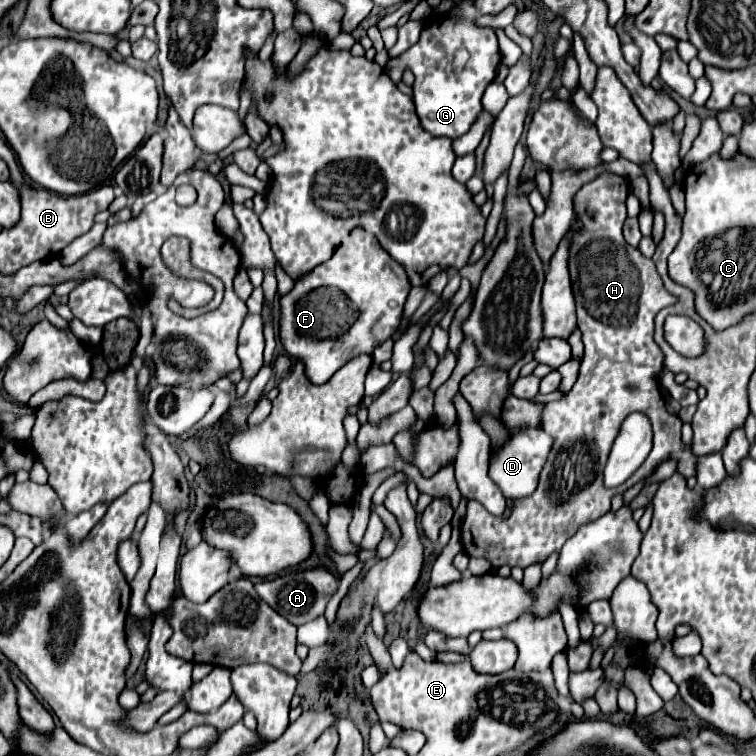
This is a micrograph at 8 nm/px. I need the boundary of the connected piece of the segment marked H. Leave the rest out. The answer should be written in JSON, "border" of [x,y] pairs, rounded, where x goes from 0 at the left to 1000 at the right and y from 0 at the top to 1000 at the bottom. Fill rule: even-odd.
{"border":[[[796,228],[786,238],[775,241],[757,262],[759,283],[786,283],[780,294],[772,294],[767,304],[759,307],[754,320],[754,339],[751,339],[751,357],[754,357],[754,373],[757,373],[757,389],[762,397],[762,418],[765,418],[765,434],[770,437],[772,450],[772,476],[767,481],[767,500],[754,516],[754,521],[738,532],[725,532],[717,548],[717,566],[733,579],[733,590],[728,595],[728,606],[722,616],[717,619],[712,646],[701,659],[690,659],[680,664],[680,672],[675,675],[672,685],[664,683],[648,683],[646,675],[640,675],[630,661],[616,664],[616,683],[611,690],[611,722],[619,735],[635,735],[643,738],[653,751],[661,751],[664,746],[688,749],[696,751],[709,743],[720,743],[728,733],[741,730],[746,717],[757,712],[767,696],[791,688],[802,677],[807,677],[807,664],[815,653],[828,651],[841,638],[857,632],[876,611],[892,608],[894,624],[905,632],[913,632],[921,627],[921,603],[910,590],[905,590],[899,566],[902,556],[881,542],[881,532],[873,521],[870,508],[870,492],[876,489],[876,463],[865,452],[865,418],[884,402],[892,402],[894,394],[881,386],[876,368],[868,360],[868,352],[860,341],[849,339],[849,333],[839,325],[833,325],[823,312],[823,299],[828,291],[828,259],[833,254],[831,235]],[[849,545],[860,553],[862,571],[865,571],[865,590],[854,611],[847,616],[847,622],[839,624],[833,635],[828,635],[817,646],[802,646],[799,643],[799,611],[807,601],[810,585],[817,577],[823,556],[836,548]]]}

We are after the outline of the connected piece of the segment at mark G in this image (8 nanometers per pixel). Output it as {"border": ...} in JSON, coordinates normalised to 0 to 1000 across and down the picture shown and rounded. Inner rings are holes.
{"border":[[[587,21],[577,29],[566,29],[556,42],[556,53],[532,74],[519,77],[511,90],[519,108],[529,106],[534,90],[545,93],[545,132],[550,138],[550,151],[558,161],[558,169],[566,177],[601,185],[616,177],[638,148],[638,124],[643,114],[653,106],[661,79],[664,74],[659,66],[659,53],[651,37],[630,34],[624,24]],[[606,63],[616,63],[622,69],[622,79],[616,82],[614,93],[603,98],[598,90],[598,77]]]}

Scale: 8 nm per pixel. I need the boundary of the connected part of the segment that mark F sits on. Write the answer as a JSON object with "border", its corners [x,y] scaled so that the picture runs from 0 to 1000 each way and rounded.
{"border":[[[479,302],[466,304],[466,310],[444,328],[442,339],[418,352],[402,368],[389,376],[389,384],[370,394],[370,447],[378,466],[386,474],[399,474],[405,484],[405,497],[415,508],[429,508],[450,484],[474,468],[492,468],[492,463],[513,450],[532,423],[532,405],[542,386],[542,373],[537,360],[516,336],[500,325],[500,317]]]}

